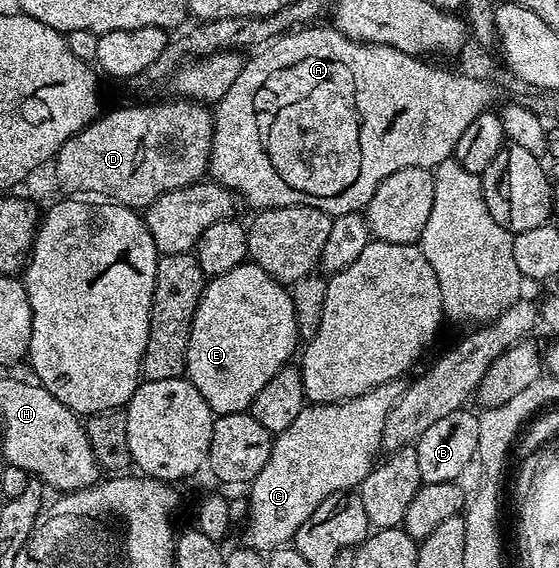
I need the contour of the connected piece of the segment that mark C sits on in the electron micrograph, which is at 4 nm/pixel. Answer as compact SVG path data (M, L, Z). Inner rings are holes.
M401 380L384 382L354 398L345 398L341 402L306 404L301 409L299 416L291 420L291 428L274 437L273 451L267 464L263 464L263 472L259 472L259 476L251 483L253 491L249 494L249 514L253 517L253 535L247 538L248 545L262 552L284 547L295 536L299 524L303 524L303 520L307 520L307 516L311 516L311 512L315 512L315 508L323 504L327 496L360 487L375 465L377 449L383 445L385 421L393 405L404 394L405 387L406 383Z

